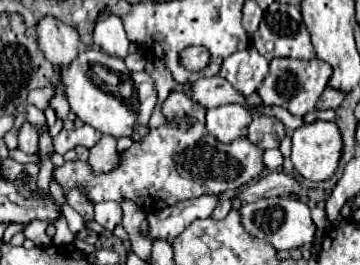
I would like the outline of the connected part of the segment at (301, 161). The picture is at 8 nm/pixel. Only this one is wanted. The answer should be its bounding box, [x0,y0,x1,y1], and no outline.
[292,120,344,182]

